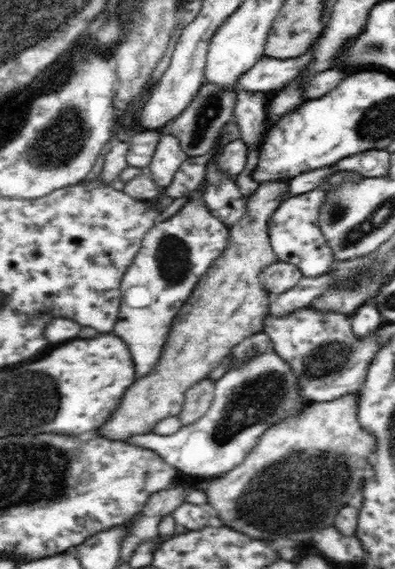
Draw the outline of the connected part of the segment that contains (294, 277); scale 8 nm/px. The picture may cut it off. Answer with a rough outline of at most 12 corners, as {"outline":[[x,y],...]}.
{"outline":[[282,261],[263,268],[260,276],[271,299],[296,286],[304,276]]}

